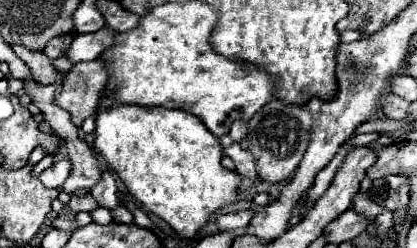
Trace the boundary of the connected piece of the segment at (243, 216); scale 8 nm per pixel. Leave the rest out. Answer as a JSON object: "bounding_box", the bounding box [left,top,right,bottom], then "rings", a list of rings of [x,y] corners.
{"bounding_box":[217,211,251,231],"rings":[[[239,211],[239,213],[227,213],[227,215],[219,215],[217,217],[217,229],[219,231],[233,231],[239,227],[245,227],[251,221],[251,211]]]}

